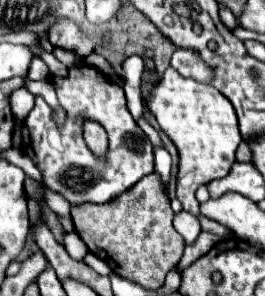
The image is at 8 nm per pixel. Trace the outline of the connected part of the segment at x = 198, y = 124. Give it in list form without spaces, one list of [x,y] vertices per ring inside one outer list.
[[[168,68],[164,72],[164,78],[158,82],[148,106],[154,112],[160,128],[178,148],[180,170],[176,178],[176,196],[182,202],[184,210],[198,216],[204,230],[214,232],[222,238],[228,236],[228,228],[202,218],[200,203],[194,198],[194,192],[200,184],[206,184],[214,178],[224,178],[230,172],[230,166],[234,164],[234,154],[238,144],[242,142],[242,136],[232,104],[214,86],[196,82],[192,78],[182,78],[174,68]]]

